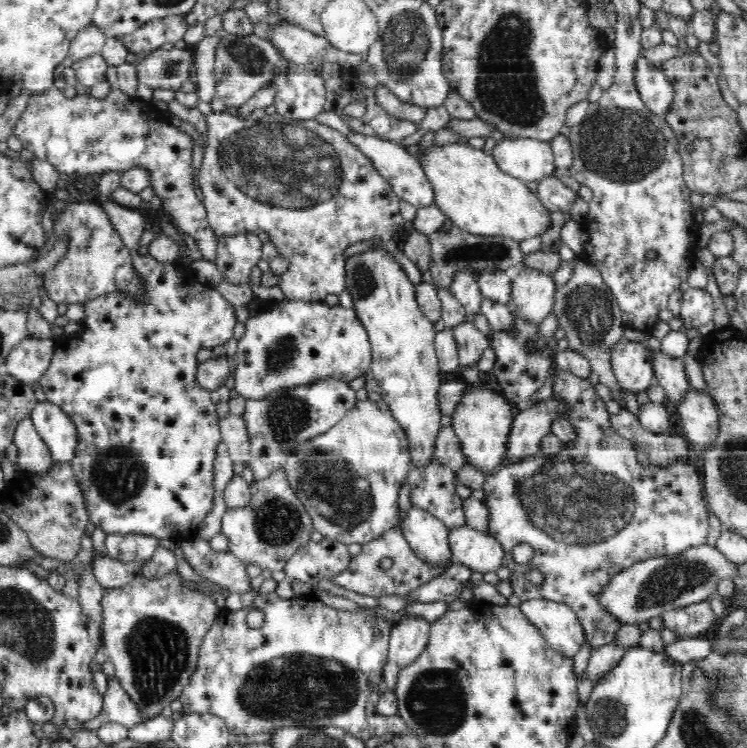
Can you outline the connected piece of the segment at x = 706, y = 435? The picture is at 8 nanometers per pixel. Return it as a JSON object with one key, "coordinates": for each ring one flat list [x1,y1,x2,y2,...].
{"coordinates":[[691,385,689,392,679,403,678,414,688,443,694,445,698,454,706,451,717,440,719,415,713,399,700,393]]}

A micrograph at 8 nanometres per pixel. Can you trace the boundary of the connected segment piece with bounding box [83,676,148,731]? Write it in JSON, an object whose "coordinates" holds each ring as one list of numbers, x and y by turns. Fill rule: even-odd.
{"coordinates":[[115,676,113,678,108,677,107,691,103,696,103,707,100,714,96,718,84,722,83,726,88,730,96,731,100,724,117,722,130,729,147,719]]}

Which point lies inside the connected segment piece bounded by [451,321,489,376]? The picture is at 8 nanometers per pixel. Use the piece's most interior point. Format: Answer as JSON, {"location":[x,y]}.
{"location":[471,342]}

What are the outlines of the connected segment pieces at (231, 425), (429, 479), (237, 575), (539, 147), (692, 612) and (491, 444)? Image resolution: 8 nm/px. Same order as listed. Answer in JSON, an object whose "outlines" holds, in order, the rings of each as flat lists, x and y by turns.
{"outlines":[[[228,413,220,419,221,442,226,446,230,459,246,464,250,460,249,435,242,416]],[[436,461,427,465,426,468,412,468,407,477,411,504,415,504,432,516,439,518,450,530,465,526,466,519,464,519,462,499,456,493,456,480,456,472]],[[198,538,197,540,187,541,180,545,183,550,184,559,198,573,202,579,218,584,220,587,226,586,230,592,245,593,254,591,250,587,250,577,246,573,246,564,239,562,238,558,231,552,215,551,208,540]],[[502,140,493,148,492,156,502,171,531,186,553,176,557,168,551,144,544,140]],[[708,600,670,610,661,616,665,628,677,632,680,638,711,634,716,618]],[[469,385,468,390,452,414,451,427,461,443,460,450,466,456,467,464,489,474,505,465,506,451,510,448,510,434,515,422,514,412,509,401,500,393,484,386]]]}

